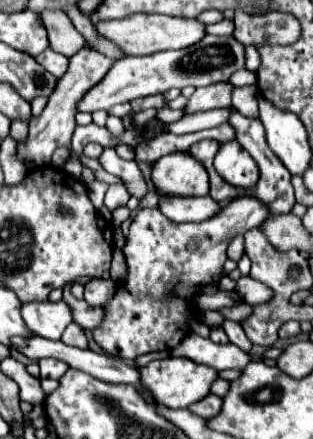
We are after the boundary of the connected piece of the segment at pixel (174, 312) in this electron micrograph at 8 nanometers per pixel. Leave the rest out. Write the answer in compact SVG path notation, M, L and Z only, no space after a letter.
M236 198L220 212L204 222L176 224L160 210L140 210L126 236L124 256L128 264L126 276L116 284L116 292L104 308L104 322L92 330L94 342L112 356L134 360L156 350L172 350L190 334L190 318L200 314L194 310L196 296L204 286L218 284L224 276L226 248L236 234L244 234L252 226L260 226L268 210L256 198Z

